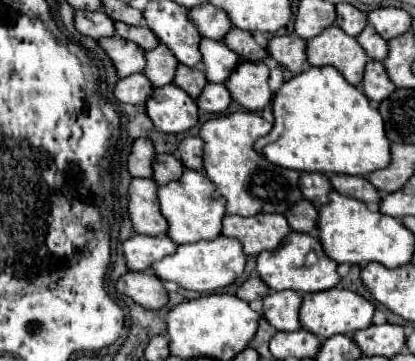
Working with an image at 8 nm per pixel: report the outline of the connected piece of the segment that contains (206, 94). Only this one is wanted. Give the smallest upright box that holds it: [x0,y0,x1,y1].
[197,84,231,114]

